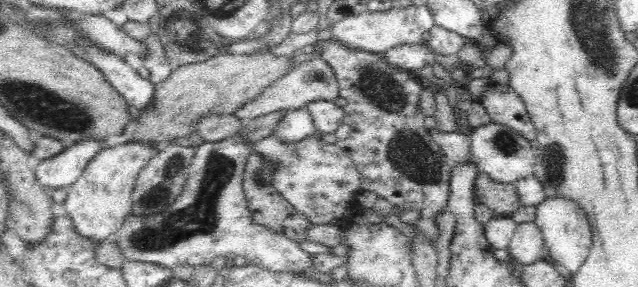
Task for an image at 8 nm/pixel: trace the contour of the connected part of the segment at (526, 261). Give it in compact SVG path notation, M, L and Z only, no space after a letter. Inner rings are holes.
M536 222L517 223L509 245L510 255L522 265L532 265L532 263L544 259L544 252L542 231Z

